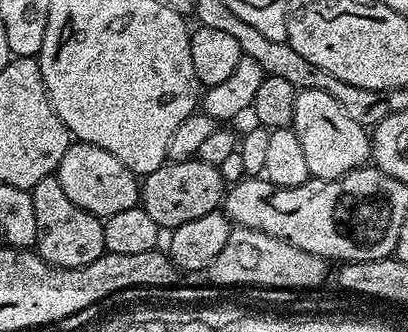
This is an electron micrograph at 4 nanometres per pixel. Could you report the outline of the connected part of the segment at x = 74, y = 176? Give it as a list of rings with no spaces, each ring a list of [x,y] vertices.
[[[71,143],[69,150],[65,150],[65,158],[61,158],[57,175],[65,195],[77,202],[81,210],[89,210],[89,214],[100,218],[121,214],[121,210],[136,207],[141,200],[141,184],[135,173],[113,158],[109,150],[101,150],[101,146]]]

